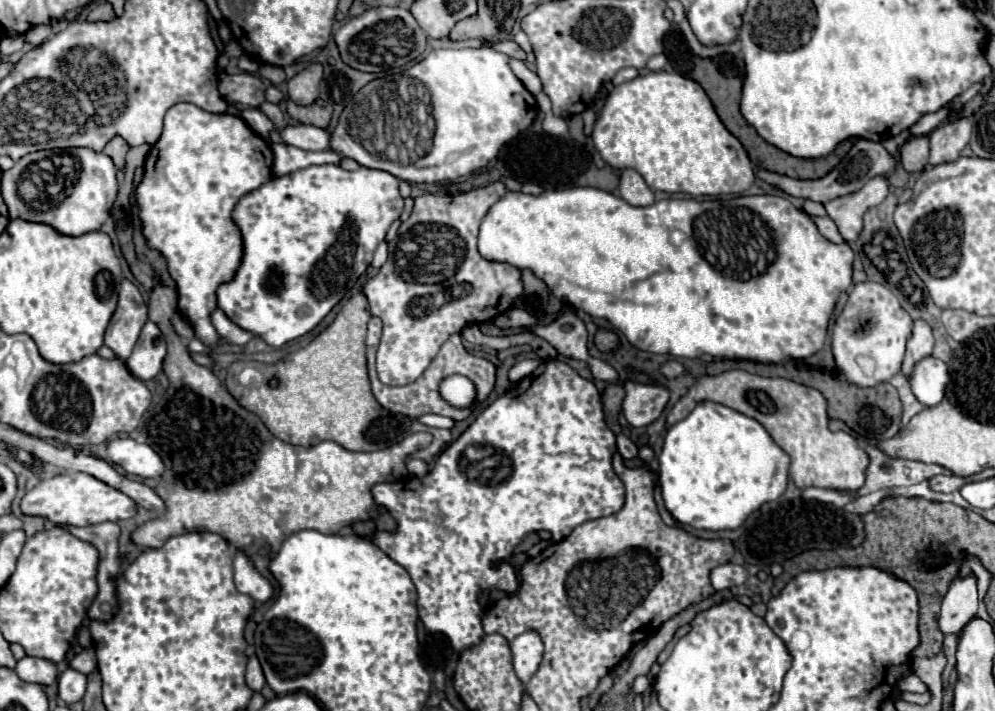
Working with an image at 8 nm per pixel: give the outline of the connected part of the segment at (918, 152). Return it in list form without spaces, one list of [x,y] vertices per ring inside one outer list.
[[[911,138],[903,148],[901,148],[901,164],[907,172],[923,172],[927,166],[927,156],[929,156],[929,138]]]

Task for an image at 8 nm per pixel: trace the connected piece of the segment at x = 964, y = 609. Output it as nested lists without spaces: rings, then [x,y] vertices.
[[[965,576],[951,582],[941,614],[939,614],[939,628],[943,634],[959,634],[963,626],[977,614],[979,596],[977,596],[977,578]]]

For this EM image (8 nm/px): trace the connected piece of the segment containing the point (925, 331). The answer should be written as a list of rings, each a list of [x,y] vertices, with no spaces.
[[[921,318],[913,320],[913,332],[911,332],[911,338],[907,340],[907,354],[903,360],[903,374],[909,376],[913,364],[919,362],[921,358],[929,356],[931,350],[933,350],[931,326],[927,322],[923,322]]]

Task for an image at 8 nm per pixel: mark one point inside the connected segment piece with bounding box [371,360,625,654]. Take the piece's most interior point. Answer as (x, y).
(539, 458)

